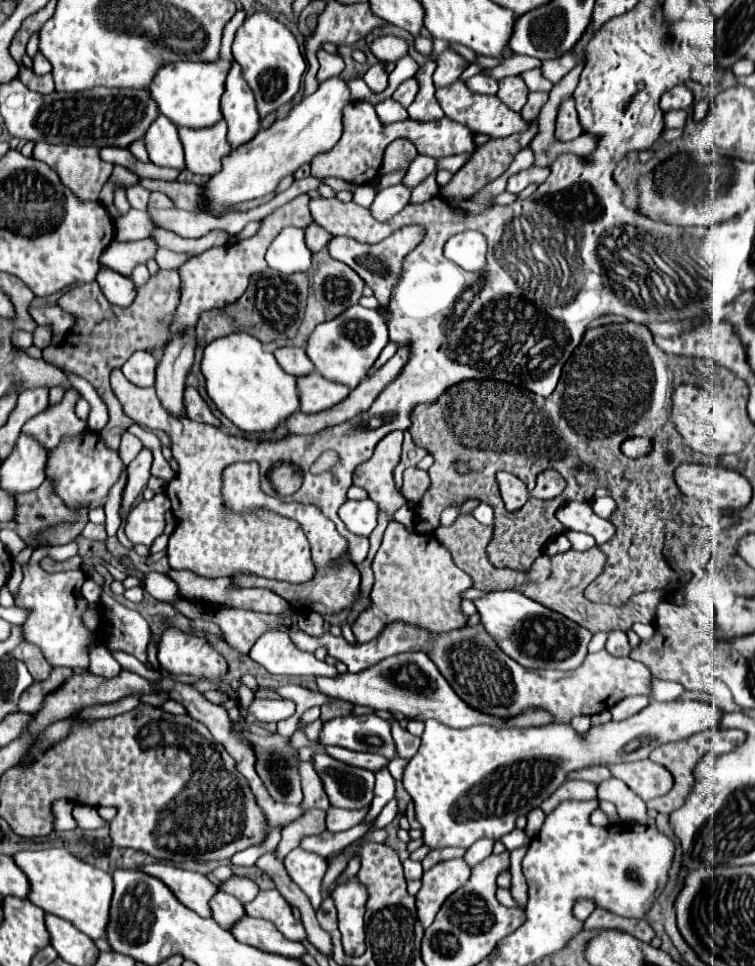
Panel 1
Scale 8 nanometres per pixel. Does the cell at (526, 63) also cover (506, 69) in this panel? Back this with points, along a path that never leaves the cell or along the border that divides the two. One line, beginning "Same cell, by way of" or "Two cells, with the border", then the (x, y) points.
Same cell, by way of (516, 65)

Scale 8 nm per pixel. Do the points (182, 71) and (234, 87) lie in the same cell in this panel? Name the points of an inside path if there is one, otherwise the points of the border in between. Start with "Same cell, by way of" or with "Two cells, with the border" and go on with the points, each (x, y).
Two cells, with the border (223, 120), (220, 111), (220, 99), (221, 96), (224, 94), (225, 76), (228, 74), (229, 68), (232, 66), (232, 63), (234, 62)

